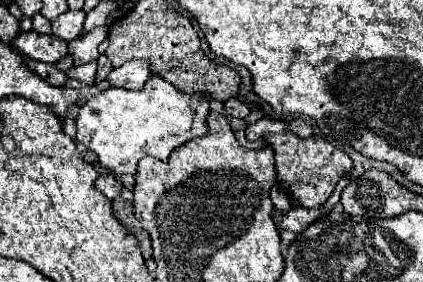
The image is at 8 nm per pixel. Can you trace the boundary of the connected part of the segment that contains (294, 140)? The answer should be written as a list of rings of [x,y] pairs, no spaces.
[[[286,131],[280,135],[270,135],[266,141],[272,145],[272,149],[276,153],[280,185],[288,193],[292,193],[300,201],[302,207],[308,207],[308,209],[318,209],[332,195],[338,179],[346,171],[352,169],[350,157],[344,151],[330,145],[328,141],[324,141],[322,137],[302,139],[302,137],[294,135],[292,131]]]

